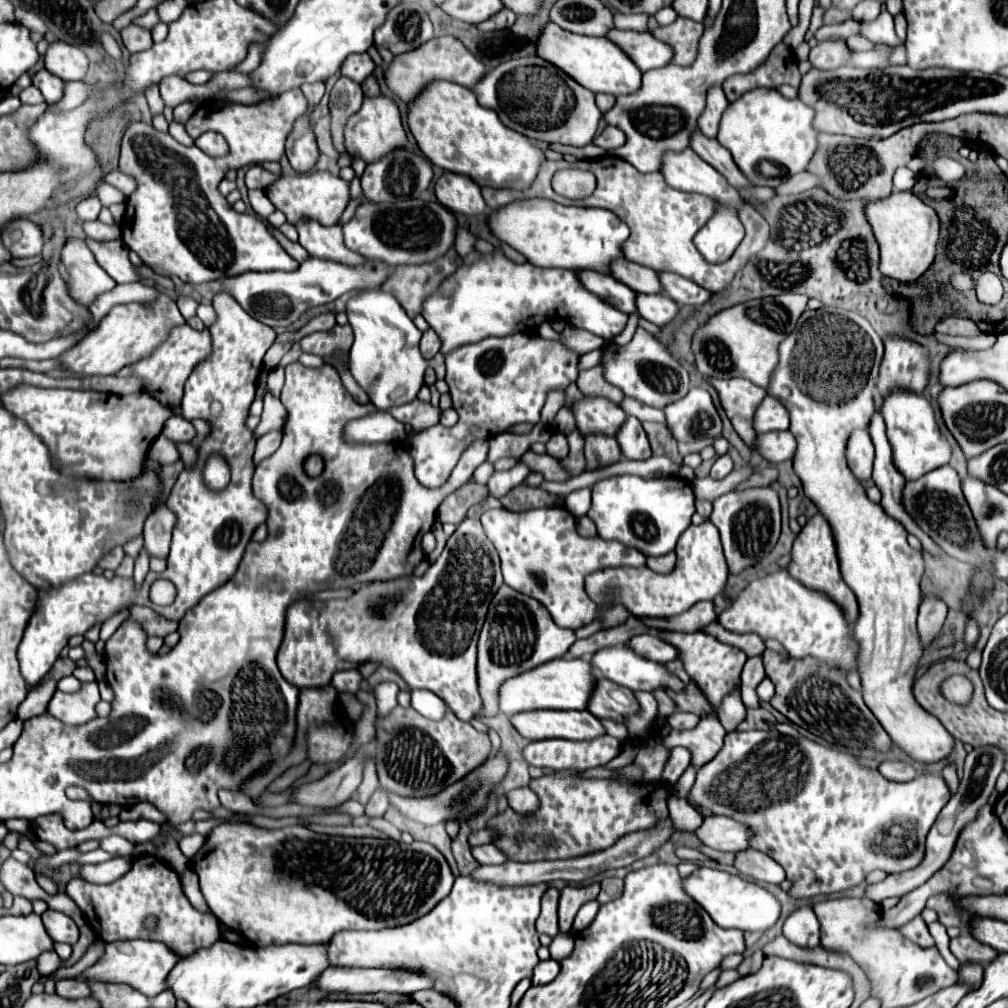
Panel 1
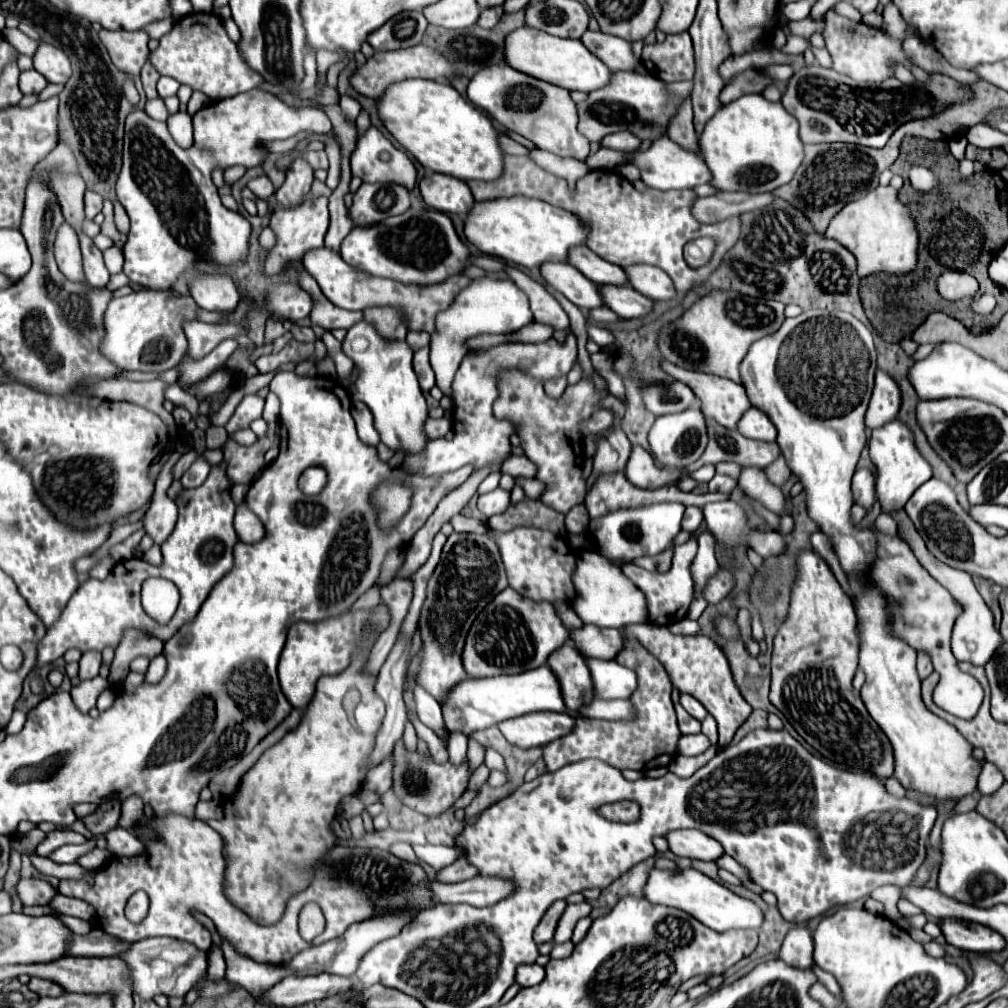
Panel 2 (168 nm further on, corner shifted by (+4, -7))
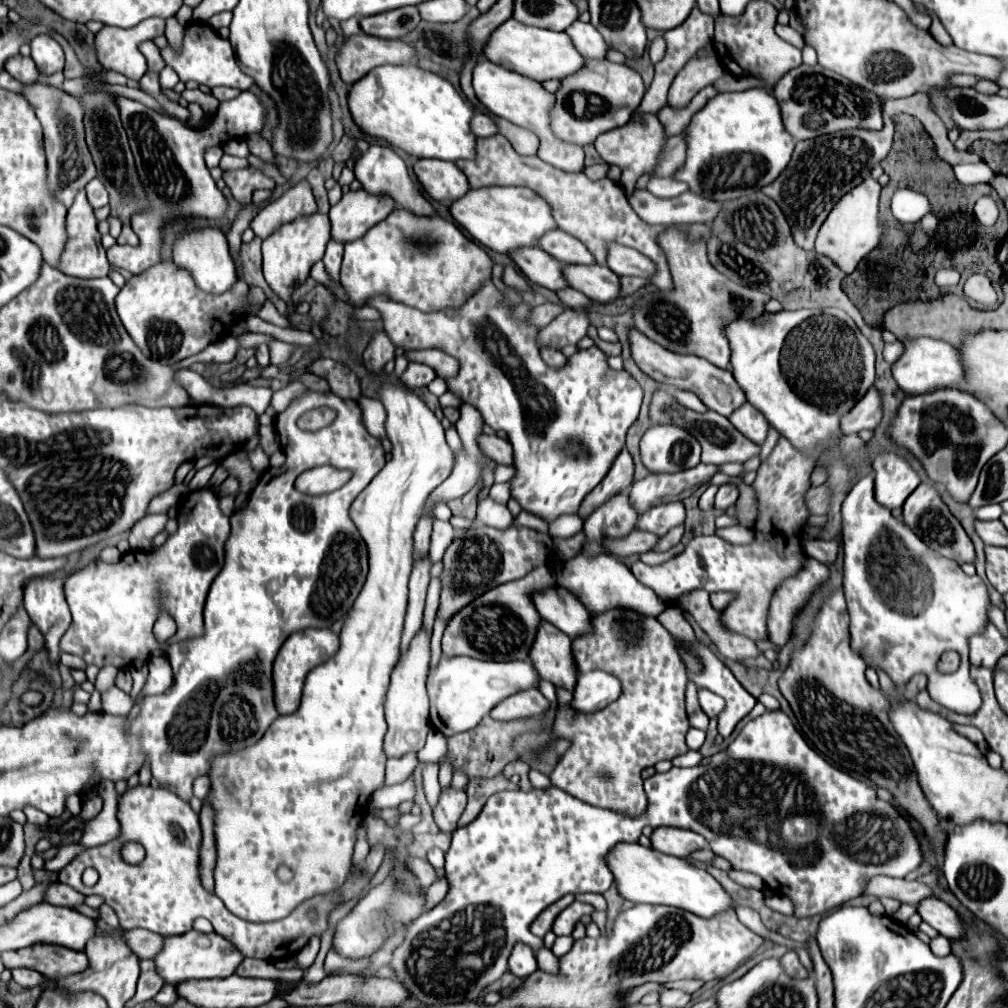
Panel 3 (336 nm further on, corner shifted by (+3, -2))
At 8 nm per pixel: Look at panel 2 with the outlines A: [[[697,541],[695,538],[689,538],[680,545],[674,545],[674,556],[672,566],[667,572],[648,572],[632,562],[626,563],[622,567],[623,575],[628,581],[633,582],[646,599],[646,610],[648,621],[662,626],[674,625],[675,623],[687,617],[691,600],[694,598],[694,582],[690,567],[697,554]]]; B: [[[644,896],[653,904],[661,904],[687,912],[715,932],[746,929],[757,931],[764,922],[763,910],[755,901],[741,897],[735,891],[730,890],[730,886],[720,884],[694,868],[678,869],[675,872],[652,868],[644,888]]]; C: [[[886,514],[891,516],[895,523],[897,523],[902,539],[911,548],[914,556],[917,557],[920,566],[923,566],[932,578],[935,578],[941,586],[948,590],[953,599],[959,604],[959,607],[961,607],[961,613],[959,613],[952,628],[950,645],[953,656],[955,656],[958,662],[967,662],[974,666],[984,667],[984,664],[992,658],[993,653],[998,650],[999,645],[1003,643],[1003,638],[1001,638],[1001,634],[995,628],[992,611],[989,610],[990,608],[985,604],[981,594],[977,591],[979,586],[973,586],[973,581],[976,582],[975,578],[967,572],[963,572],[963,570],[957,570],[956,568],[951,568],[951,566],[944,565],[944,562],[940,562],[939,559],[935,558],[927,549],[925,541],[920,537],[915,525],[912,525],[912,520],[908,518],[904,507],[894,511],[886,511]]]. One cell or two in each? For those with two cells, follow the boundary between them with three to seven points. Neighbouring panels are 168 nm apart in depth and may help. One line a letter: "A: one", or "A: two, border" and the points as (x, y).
A: one
B: one
C: one

